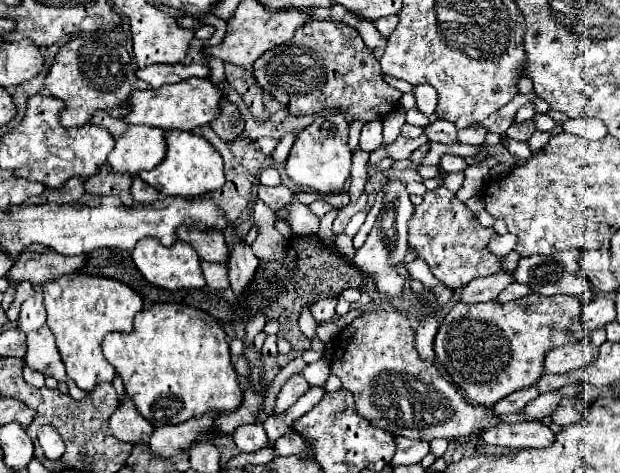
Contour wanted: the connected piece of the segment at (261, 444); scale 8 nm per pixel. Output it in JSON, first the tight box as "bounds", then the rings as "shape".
{"bounds":[232,425,268,453],"shape":[[[244,425],[244,427],[238,427],[232,435],[232,439],[236,441],[238,449],[244,451],[244,453],[256,453],[260,449],[264,449],[268,445],[268,435],[264,431],[262,425]]]}

